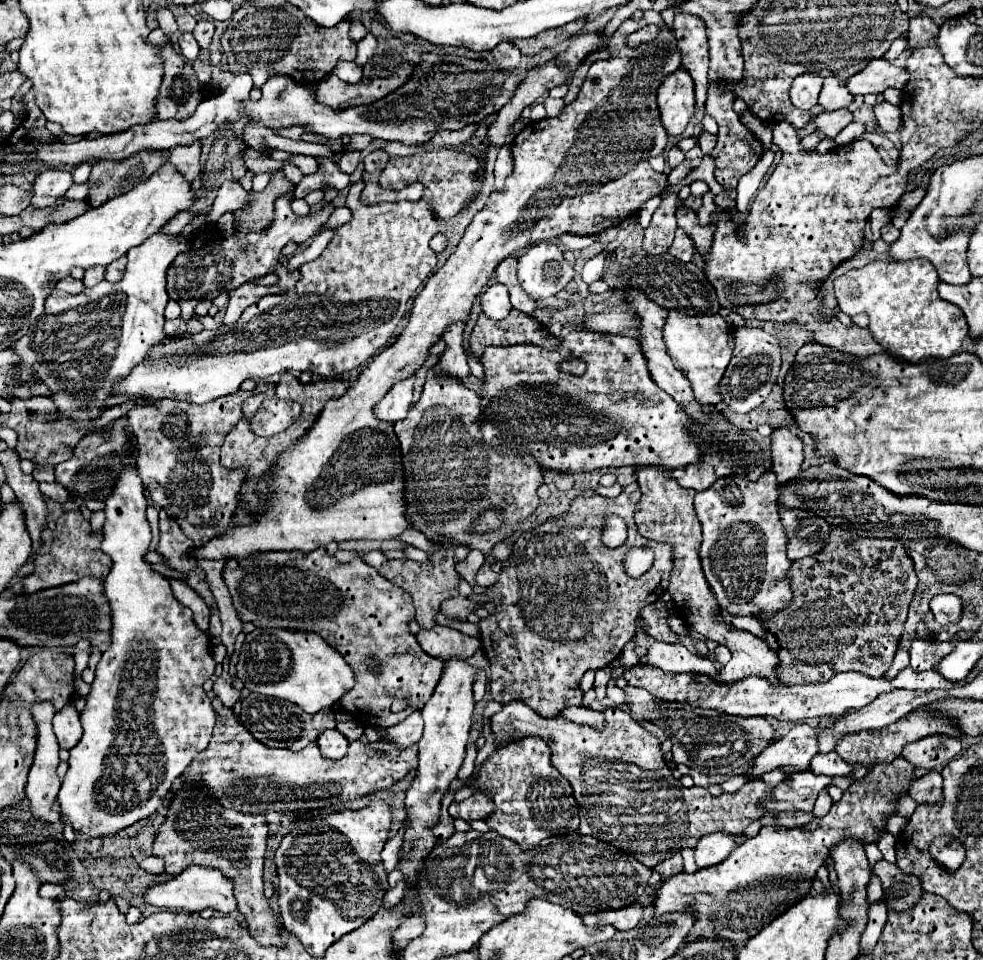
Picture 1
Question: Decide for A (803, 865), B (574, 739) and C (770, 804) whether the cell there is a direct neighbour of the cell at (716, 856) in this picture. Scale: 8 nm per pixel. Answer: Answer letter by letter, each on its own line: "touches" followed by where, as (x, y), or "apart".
A: touches (721, 861)
B: touches (711, 833)
C: apart

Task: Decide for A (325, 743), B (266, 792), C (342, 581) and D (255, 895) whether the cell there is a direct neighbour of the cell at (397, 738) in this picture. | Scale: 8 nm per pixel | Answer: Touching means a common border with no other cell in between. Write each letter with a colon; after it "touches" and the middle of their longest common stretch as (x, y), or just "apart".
A: apart
B: touches (405, 747)
C: touches (403, 719)
D: apart

